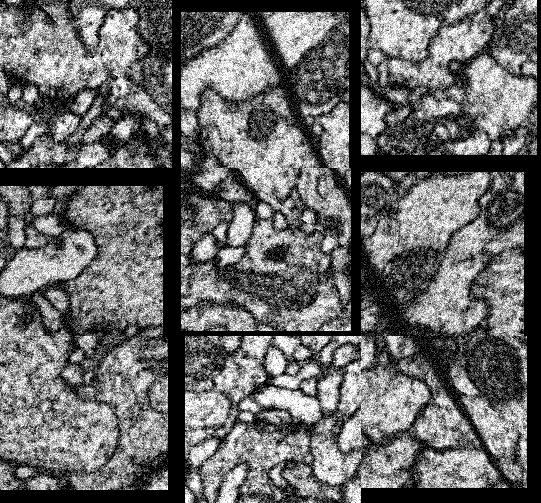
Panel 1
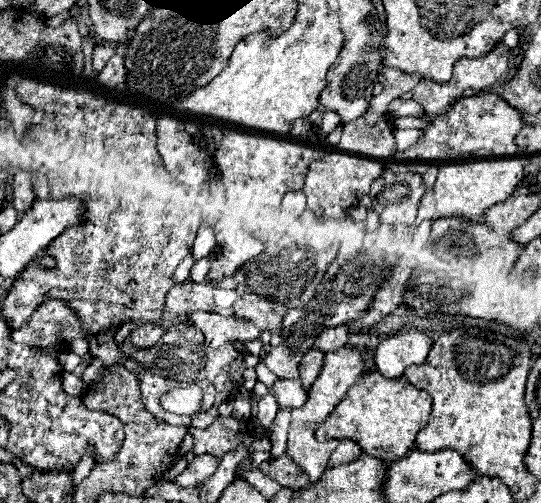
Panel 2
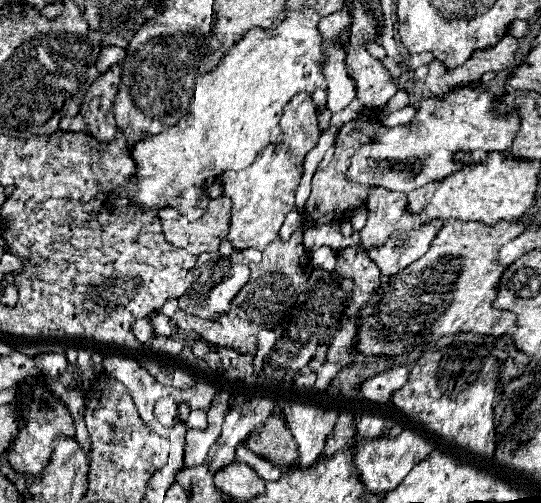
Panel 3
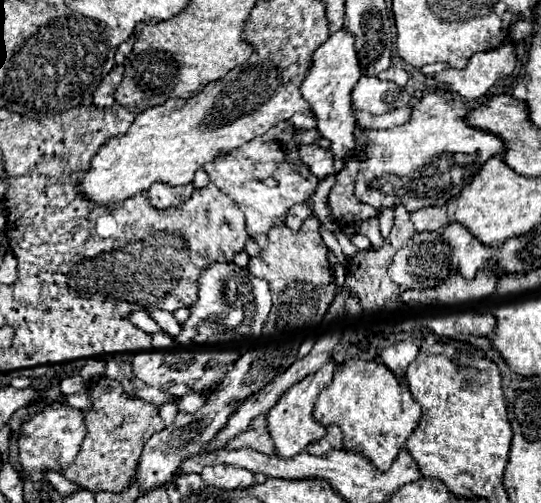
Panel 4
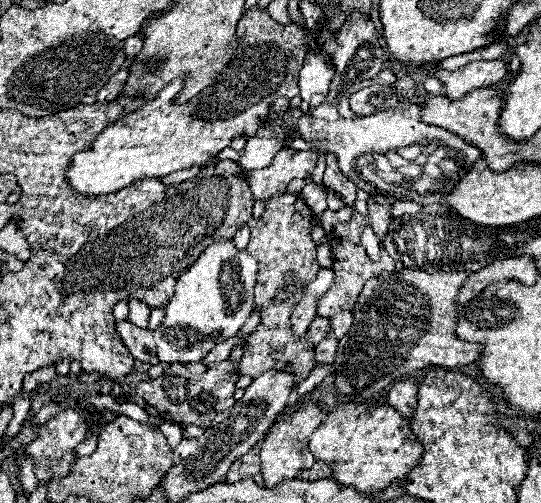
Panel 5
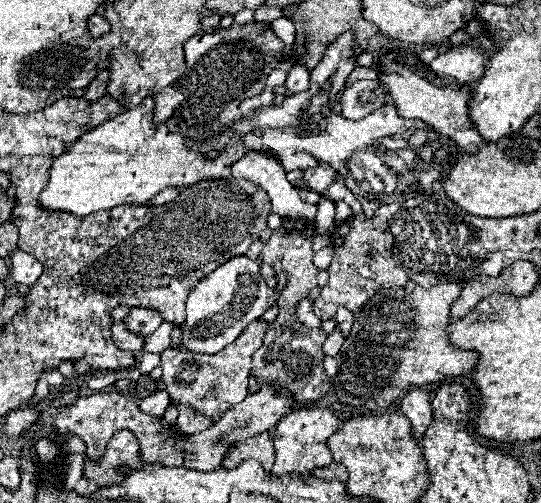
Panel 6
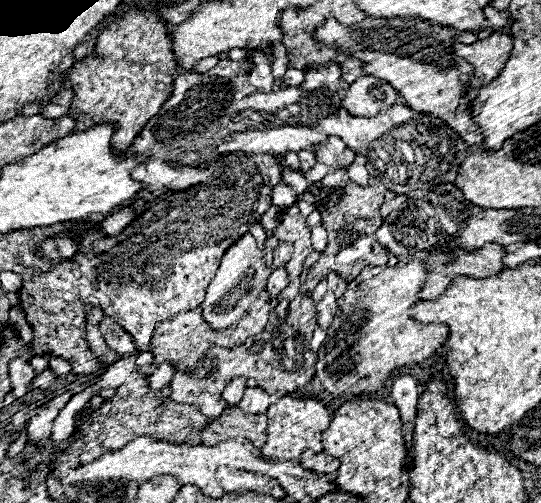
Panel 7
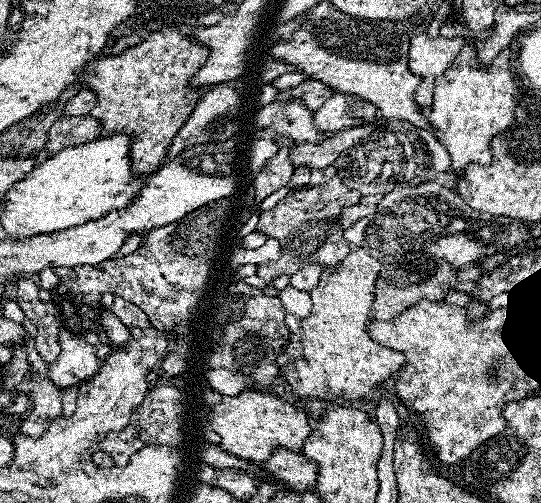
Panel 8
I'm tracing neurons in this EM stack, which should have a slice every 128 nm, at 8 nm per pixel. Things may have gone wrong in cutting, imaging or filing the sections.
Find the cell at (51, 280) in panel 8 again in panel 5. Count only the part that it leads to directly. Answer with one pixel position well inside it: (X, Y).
(11, 239)

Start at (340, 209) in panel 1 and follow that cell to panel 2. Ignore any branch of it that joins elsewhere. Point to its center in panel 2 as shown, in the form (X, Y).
(334, 184)

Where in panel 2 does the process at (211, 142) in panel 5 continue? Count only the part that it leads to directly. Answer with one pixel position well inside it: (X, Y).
(269, 83)

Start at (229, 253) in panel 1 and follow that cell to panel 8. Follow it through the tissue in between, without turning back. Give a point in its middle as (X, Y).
(131, 315)

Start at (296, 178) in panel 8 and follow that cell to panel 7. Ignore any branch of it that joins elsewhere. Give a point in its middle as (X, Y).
(337, 179)

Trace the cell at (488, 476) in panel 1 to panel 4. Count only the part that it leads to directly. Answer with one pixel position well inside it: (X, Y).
(352, 475)

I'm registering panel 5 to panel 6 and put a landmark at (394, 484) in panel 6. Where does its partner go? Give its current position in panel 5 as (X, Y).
(376, 483)

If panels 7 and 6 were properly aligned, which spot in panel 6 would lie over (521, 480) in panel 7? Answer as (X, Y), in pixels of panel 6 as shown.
(526, 499)

